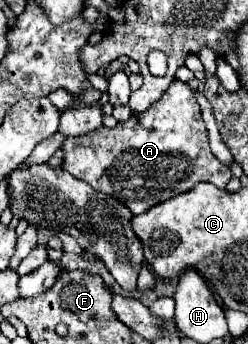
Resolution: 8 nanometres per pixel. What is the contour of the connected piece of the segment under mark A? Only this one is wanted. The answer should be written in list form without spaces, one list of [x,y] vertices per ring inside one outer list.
[[[173,80],[165,94],[143,114],[131,114],[127,122],[119,122],[115,128],[99,126],[89,134],[75,138],[69,136],[61,144],[61,150],[65,154],[61,164],[63,170],[91,184],[97,192],[111,194],[117,200],[125,202],[125,206],[129,206],[129,210],[135,216],[147,212],[151,206],[159,202],[173,198],[175,194],[191,190],[199,182],[211,182],[219,188],[225,188],[227,182],[231,180],[231,170],[223,162],[219,162],[209,148],[209,134],[201,118],[201,110],[193,96],[193,90],[189,88],[189,84],[183,84],[179,80]]]

